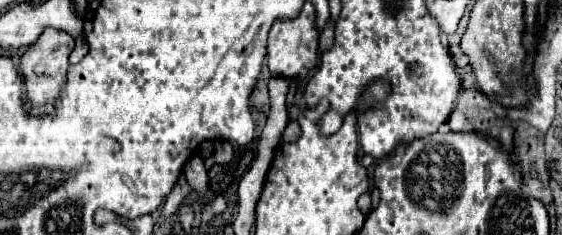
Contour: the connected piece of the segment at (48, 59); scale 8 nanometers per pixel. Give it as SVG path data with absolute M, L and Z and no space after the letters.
M46 28L40 38L24 52L22 62L20 62L20 70L24 76L24 84L26 84L26 92L28 92L28 100L32 102L34 108L44 106L44 104L54 104L60 88L66 82L66 70L68 70L68 56L74 50L74 38L70 34L66 34L64 30L56 30L56 28Z

